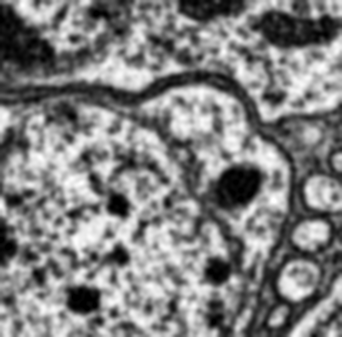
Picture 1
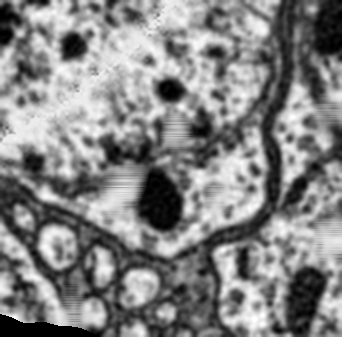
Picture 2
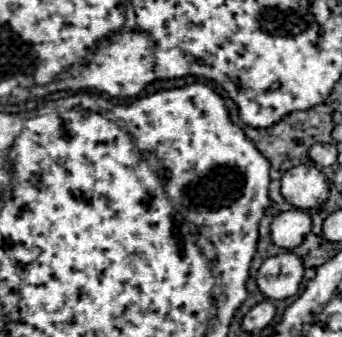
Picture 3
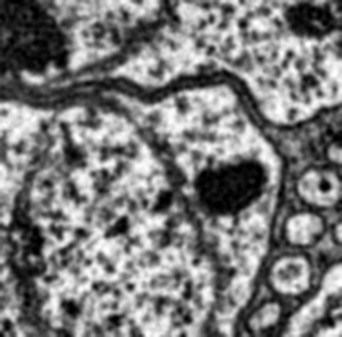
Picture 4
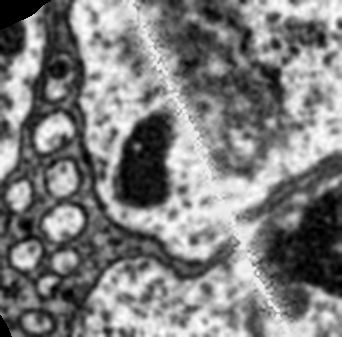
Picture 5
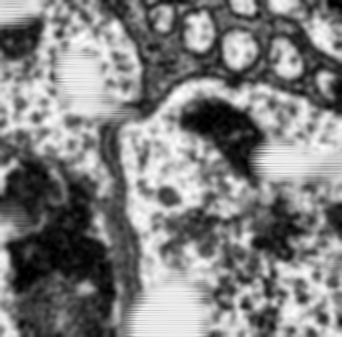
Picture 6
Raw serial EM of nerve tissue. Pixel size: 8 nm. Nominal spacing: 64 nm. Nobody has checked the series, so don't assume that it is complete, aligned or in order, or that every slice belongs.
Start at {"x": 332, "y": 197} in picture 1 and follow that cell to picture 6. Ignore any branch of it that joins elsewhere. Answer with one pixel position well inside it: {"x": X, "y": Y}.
{"x": 199, "y": 34}

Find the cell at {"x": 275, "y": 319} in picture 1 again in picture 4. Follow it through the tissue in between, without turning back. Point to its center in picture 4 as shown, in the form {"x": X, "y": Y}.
{"x": 267, "y": 316}

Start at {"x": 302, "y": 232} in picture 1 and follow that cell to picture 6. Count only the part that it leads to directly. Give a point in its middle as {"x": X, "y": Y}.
{"x": 240, "y": 50}

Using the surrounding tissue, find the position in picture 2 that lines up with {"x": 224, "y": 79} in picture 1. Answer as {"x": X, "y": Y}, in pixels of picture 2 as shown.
{"x": 270, "y": 217}

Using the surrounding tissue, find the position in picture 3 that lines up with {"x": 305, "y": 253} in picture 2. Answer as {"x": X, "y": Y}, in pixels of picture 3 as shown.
{"x": 239, "y": 30}

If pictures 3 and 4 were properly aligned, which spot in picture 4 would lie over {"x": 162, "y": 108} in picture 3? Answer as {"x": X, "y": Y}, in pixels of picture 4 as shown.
{"x": 186, "y": 100}

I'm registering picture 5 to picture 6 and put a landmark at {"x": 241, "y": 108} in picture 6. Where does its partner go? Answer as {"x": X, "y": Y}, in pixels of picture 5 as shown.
{"x": 121, "y": 149}

